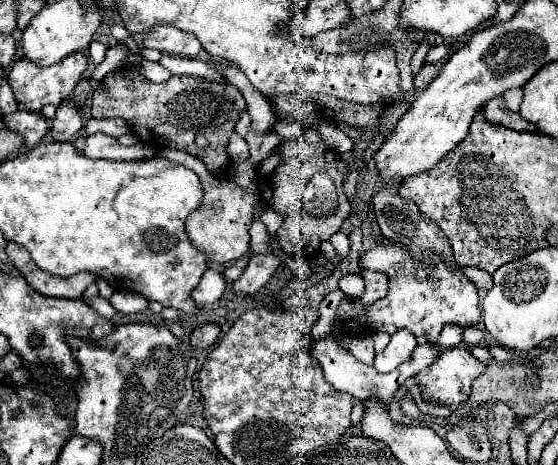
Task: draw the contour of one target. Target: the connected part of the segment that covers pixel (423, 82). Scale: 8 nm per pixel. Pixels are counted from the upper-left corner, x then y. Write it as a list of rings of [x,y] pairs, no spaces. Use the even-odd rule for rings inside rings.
[[[429,63],[429,65],[423,65],[421,67],[421,71],[415,75],[415,79],[413,79],[413,85],[415,85],[415,89],[417,91],[423,91],[423,89],[427,89],[429,87],[429,83],[437,77],[437,73],[439,73],[439,69],[437,69],[437,65],[433,65],[433,63]]]

